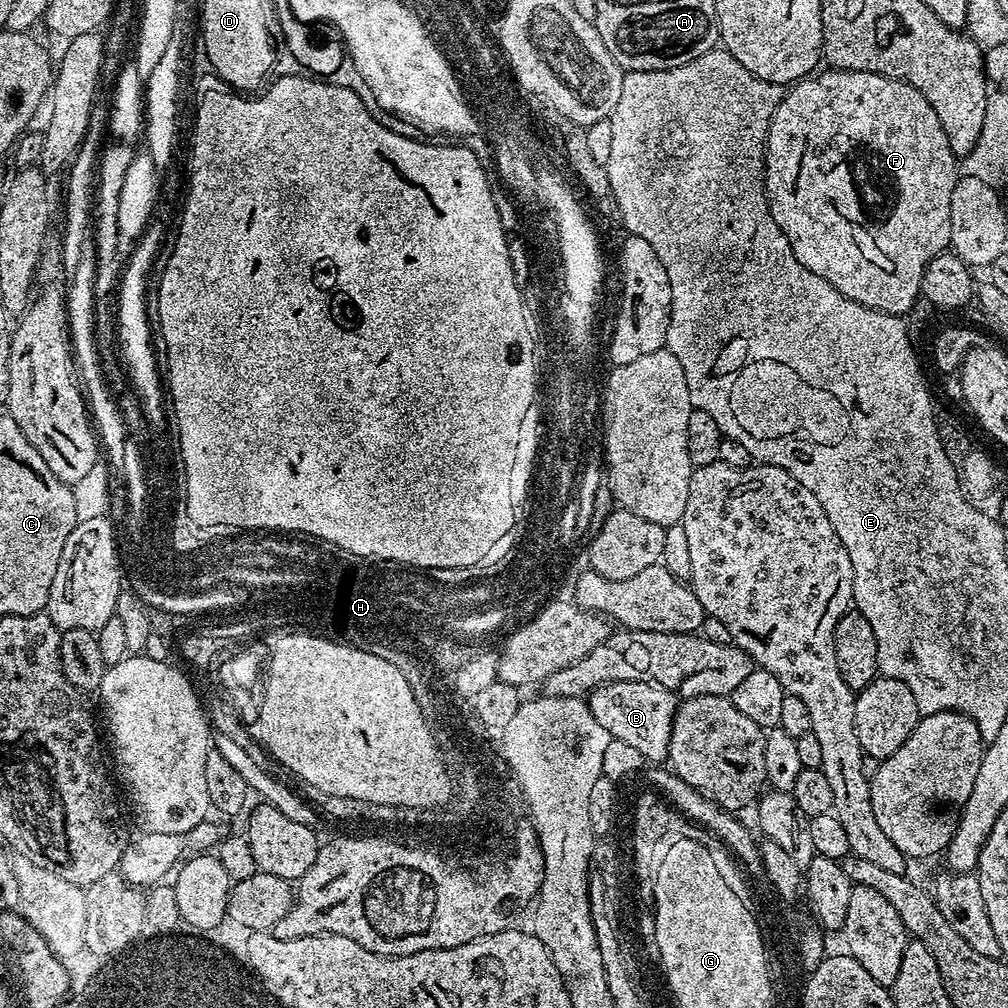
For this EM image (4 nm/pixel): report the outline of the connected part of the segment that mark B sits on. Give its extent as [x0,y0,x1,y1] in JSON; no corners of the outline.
[586,681,676,762]

